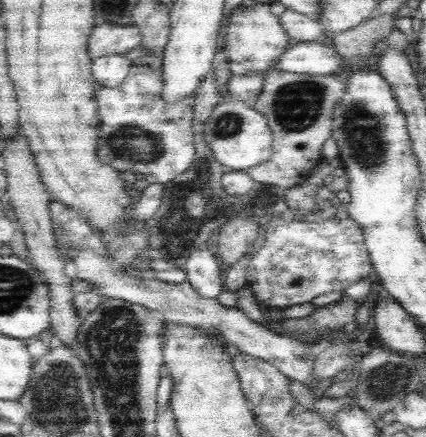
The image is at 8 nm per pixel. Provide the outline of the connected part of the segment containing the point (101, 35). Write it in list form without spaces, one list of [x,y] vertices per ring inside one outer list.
[[[130,21],[122,24],[103,22],[93,26],[87,40],[87,56],[94,61],[101,56],[126,54],[139,44],[139,31]]]

